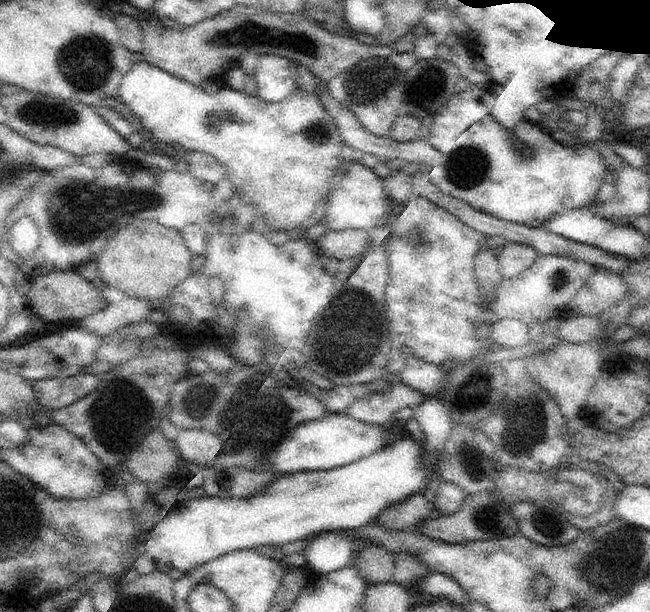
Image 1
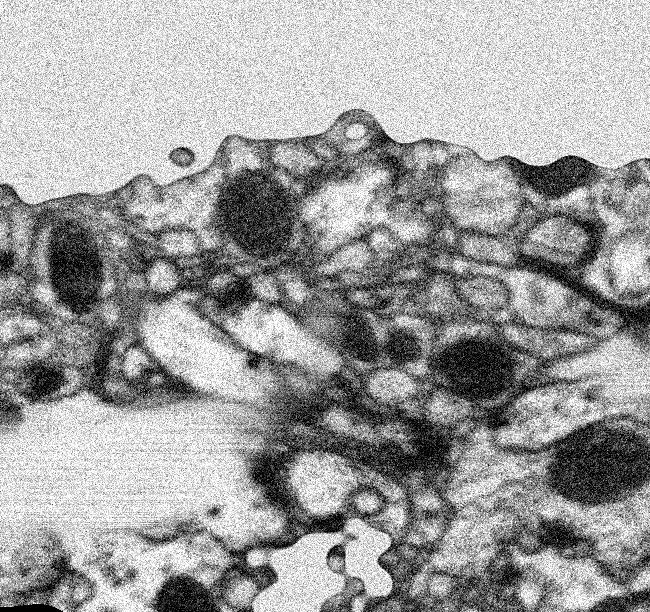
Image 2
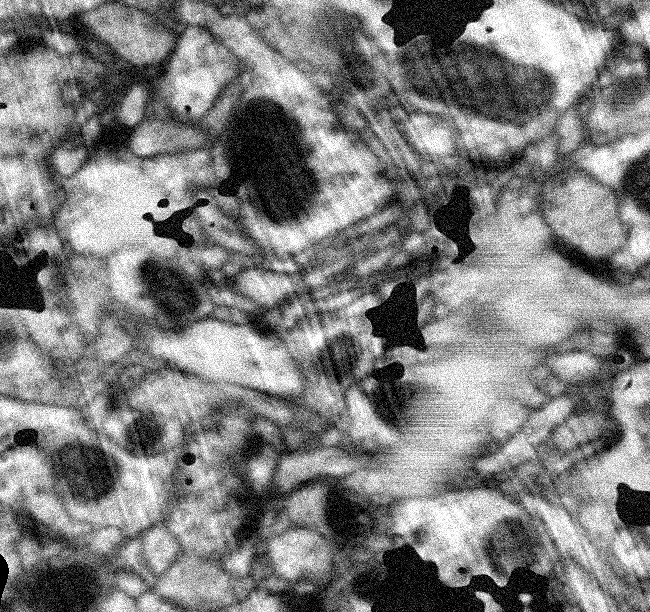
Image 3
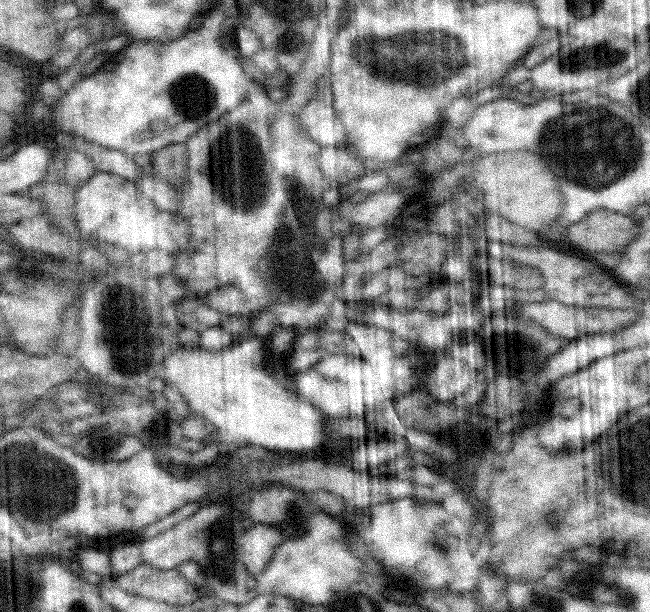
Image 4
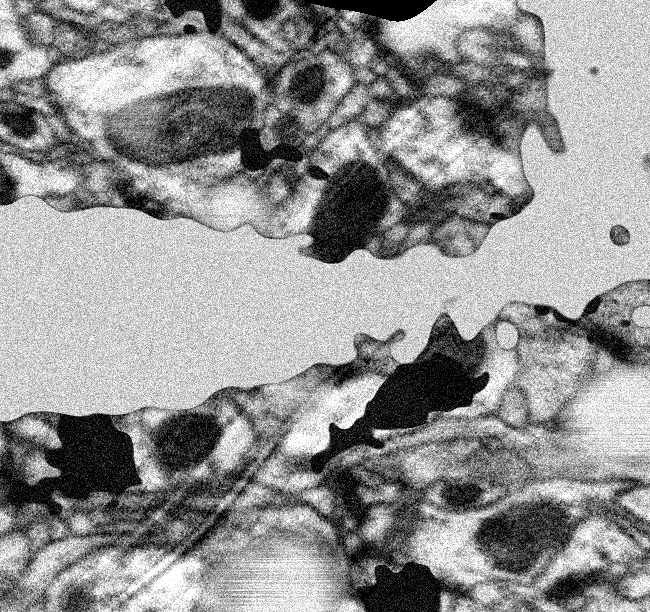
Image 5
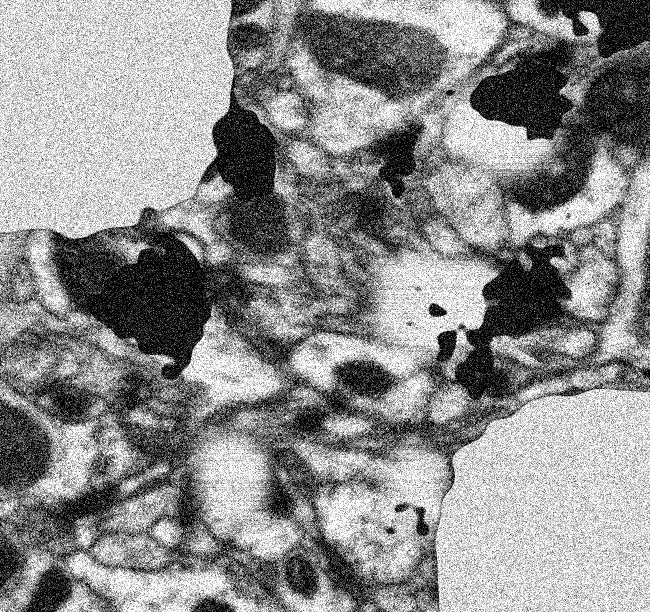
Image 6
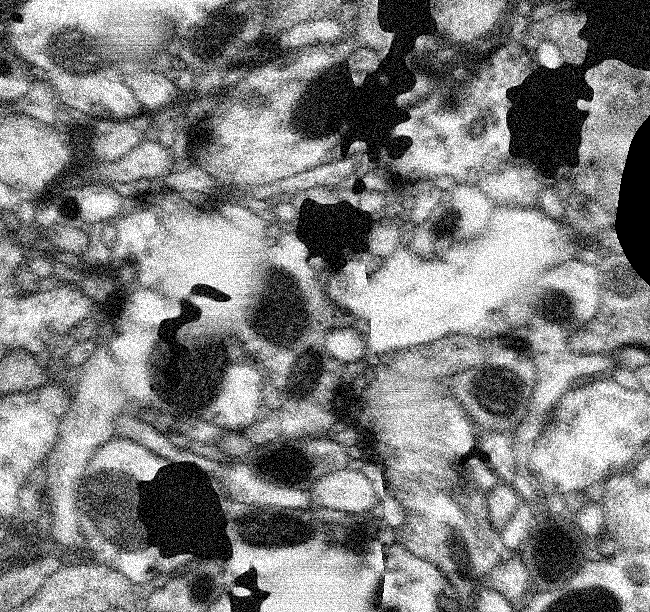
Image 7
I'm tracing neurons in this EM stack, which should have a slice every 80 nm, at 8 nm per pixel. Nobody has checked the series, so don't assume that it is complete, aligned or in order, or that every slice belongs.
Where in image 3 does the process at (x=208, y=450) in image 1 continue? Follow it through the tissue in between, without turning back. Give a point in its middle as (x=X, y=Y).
(x=510, y=416)

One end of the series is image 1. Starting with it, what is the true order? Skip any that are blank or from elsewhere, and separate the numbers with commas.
1, 2, 4, 6, 5, 3, 7

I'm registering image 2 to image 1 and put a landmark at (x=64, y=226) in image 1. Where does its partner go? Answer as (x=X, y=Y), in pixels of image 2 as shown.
(x=561, y=172)

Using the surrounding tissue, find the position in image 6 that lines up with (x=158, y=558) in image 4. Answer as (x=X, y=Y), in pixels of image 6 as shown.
(x=127, y=523)

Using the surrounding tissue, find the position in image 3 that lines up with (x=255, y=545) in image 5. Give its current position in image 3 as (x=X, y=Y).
(x=343, y=488)

